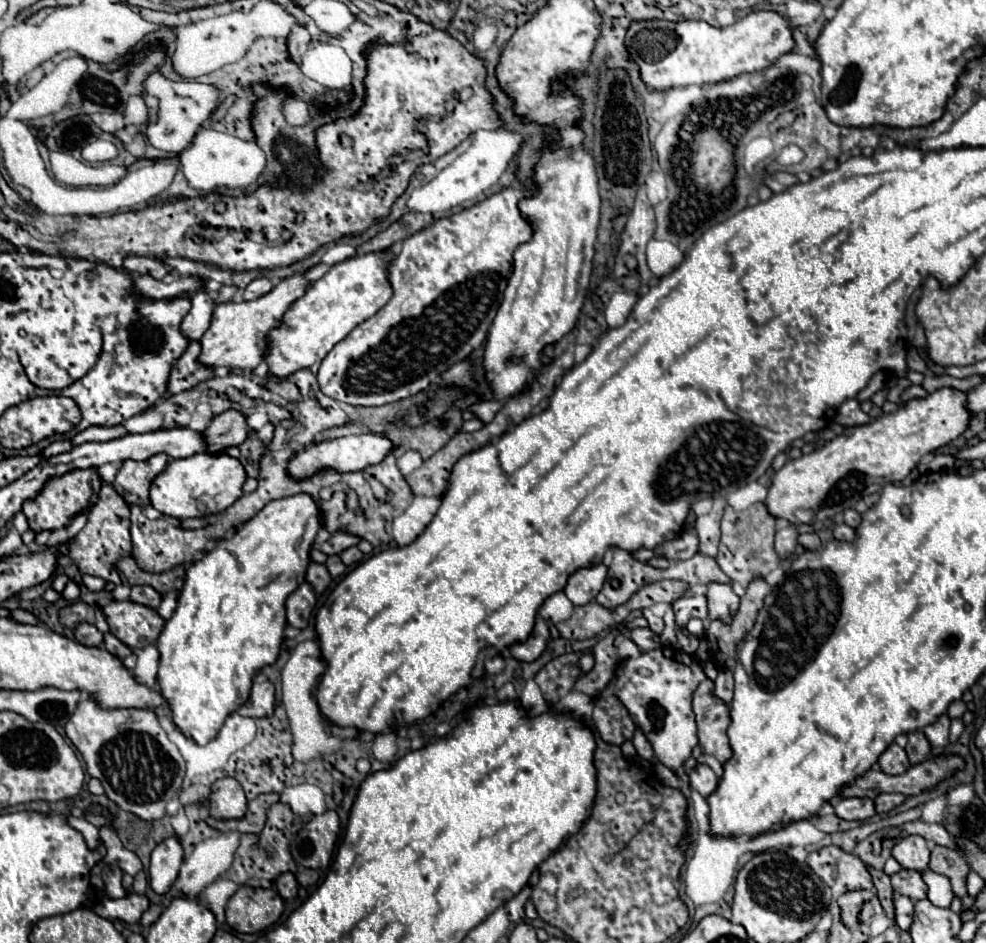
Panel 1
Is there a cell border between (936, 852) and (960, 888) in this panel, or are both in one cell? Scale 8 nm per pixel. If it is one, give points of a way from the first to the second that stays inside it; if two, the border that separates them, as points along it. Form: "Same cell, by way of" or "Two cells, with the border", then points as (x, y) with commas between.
Same cell, by way of (948, 872), (956, 878)

